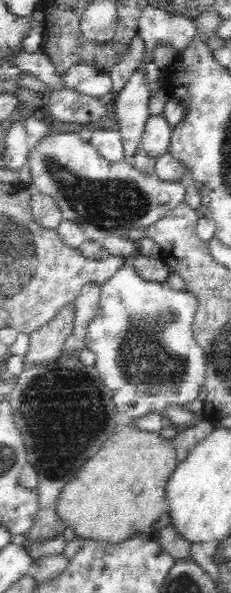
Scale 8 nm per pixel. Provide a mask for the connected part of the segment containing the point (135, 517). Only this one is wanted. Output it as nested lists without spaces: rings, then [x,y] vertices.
[[[132,422],[128,426],[114,426],[114,434],[102,444],[80,472],[62,488],[56,512],[66,528],[72,528],[82,542],[106,542],[120,544],[140,534],[154,534],[154,524],[166,514],[166,482],[180,464],[172,440],[160,438],[160,434],[138,430]]]

